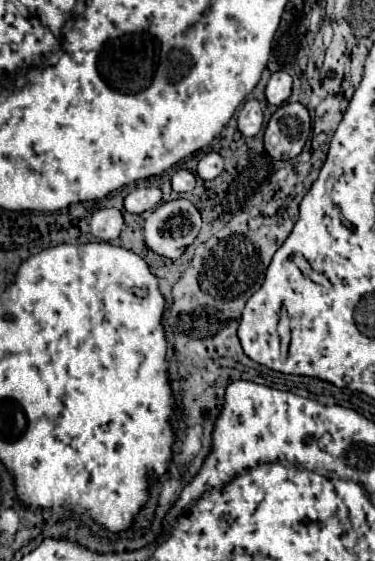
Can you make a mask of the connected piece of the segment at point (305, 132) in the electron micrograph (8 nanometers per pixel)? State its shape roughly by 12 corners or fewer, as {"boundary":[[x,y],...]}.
{"boundary":[[283,103],[265,129],[265,151],[293,159],[311,133],[309,111]]}

